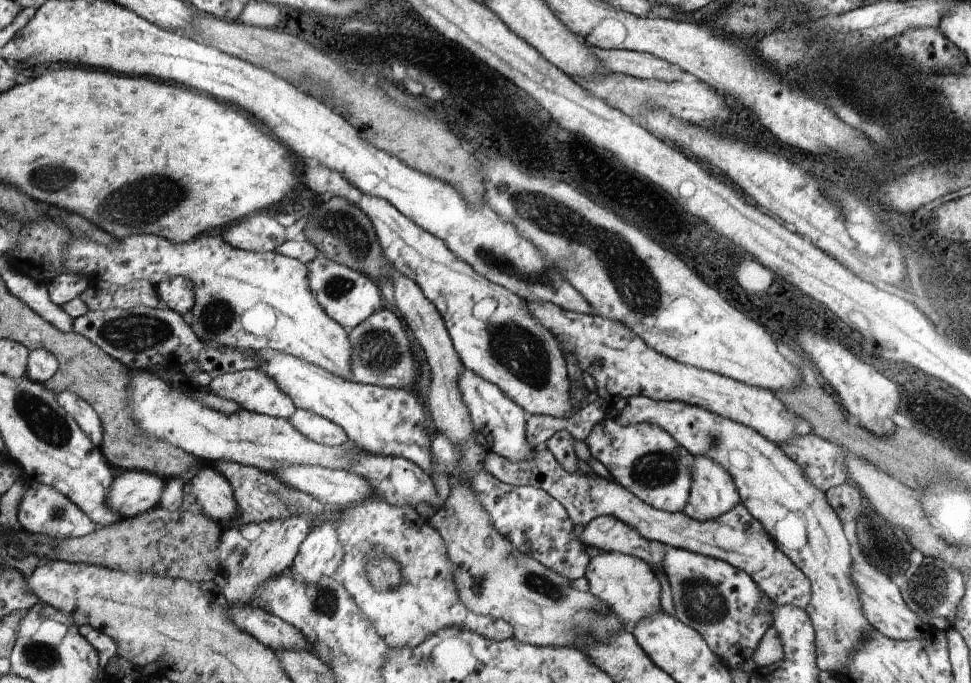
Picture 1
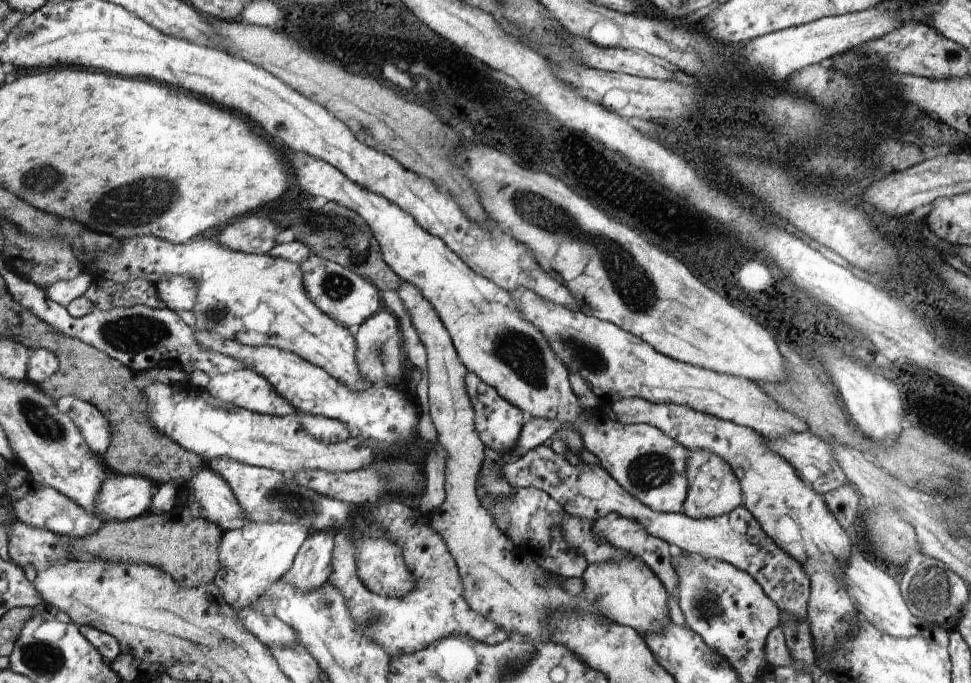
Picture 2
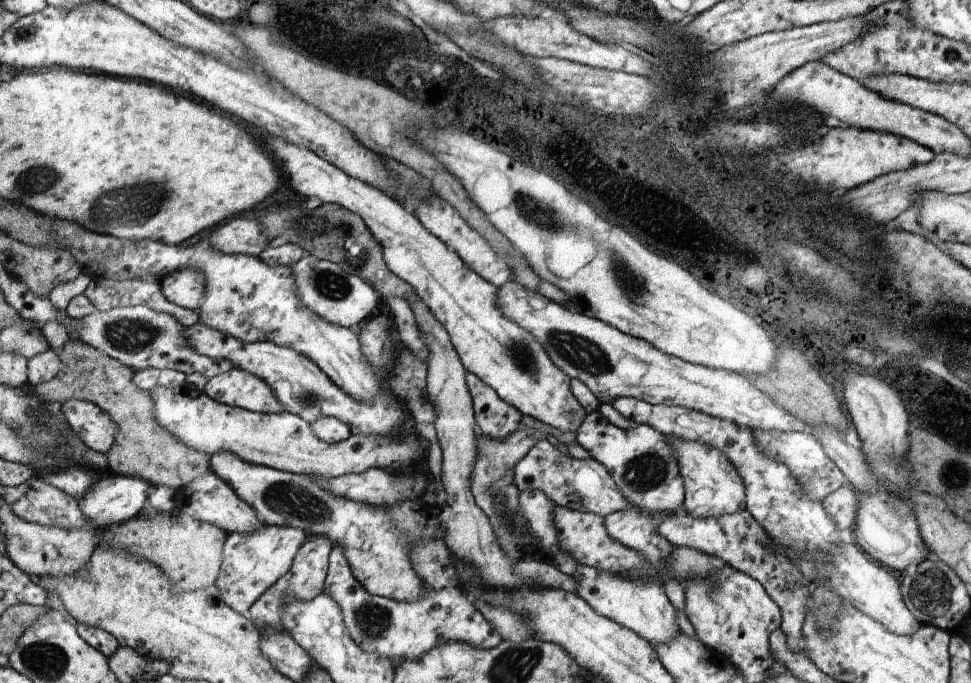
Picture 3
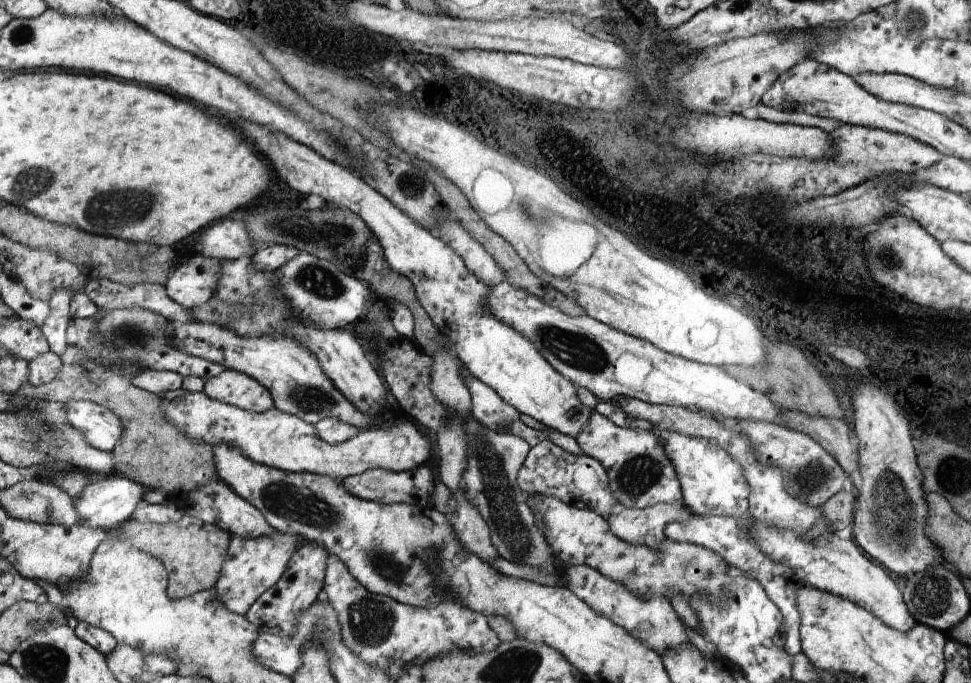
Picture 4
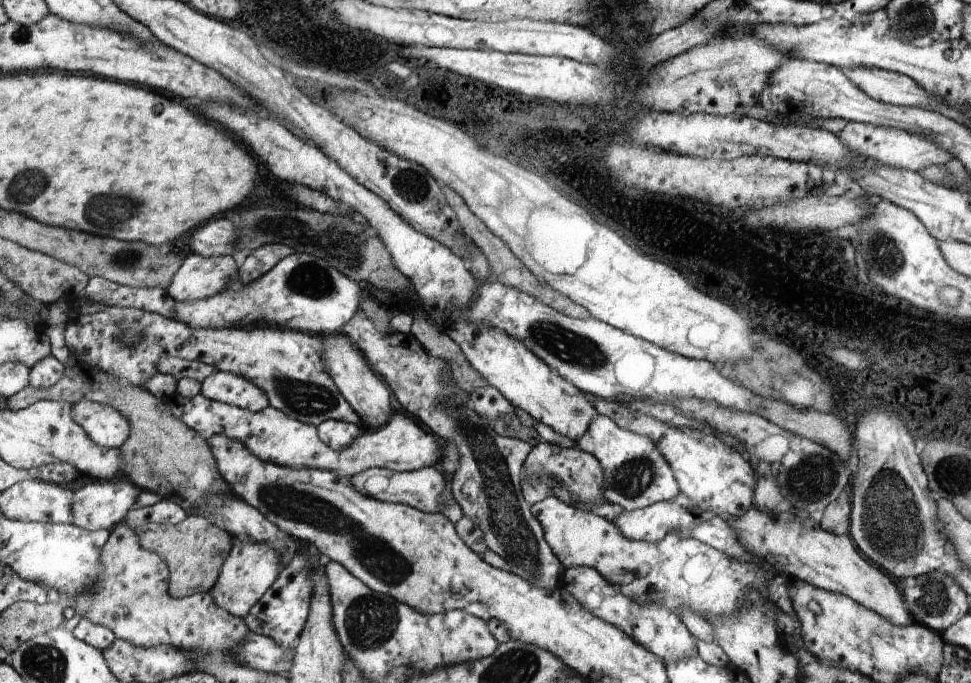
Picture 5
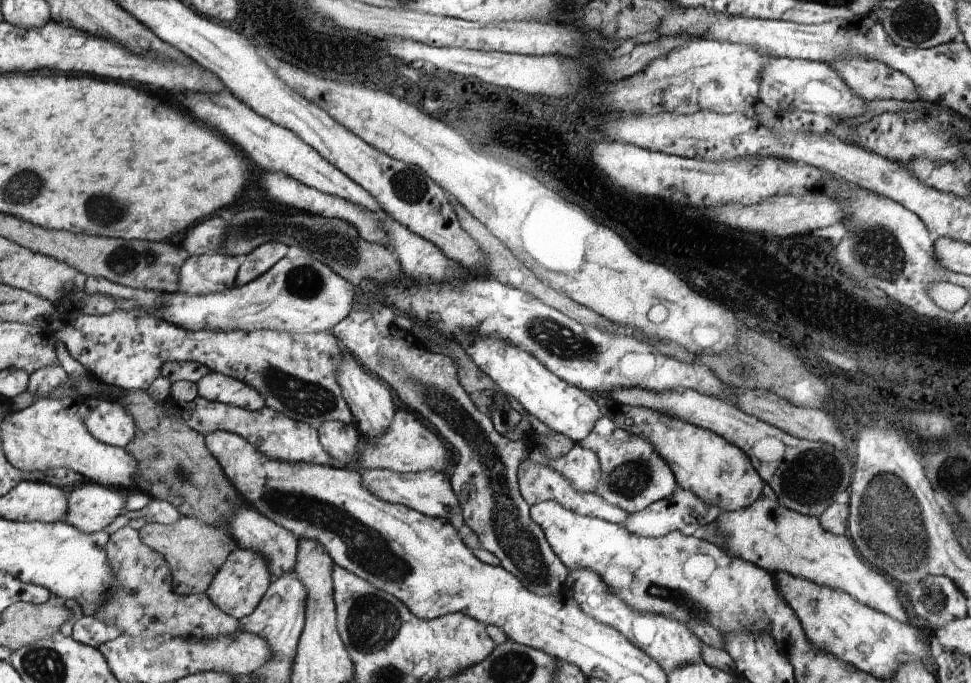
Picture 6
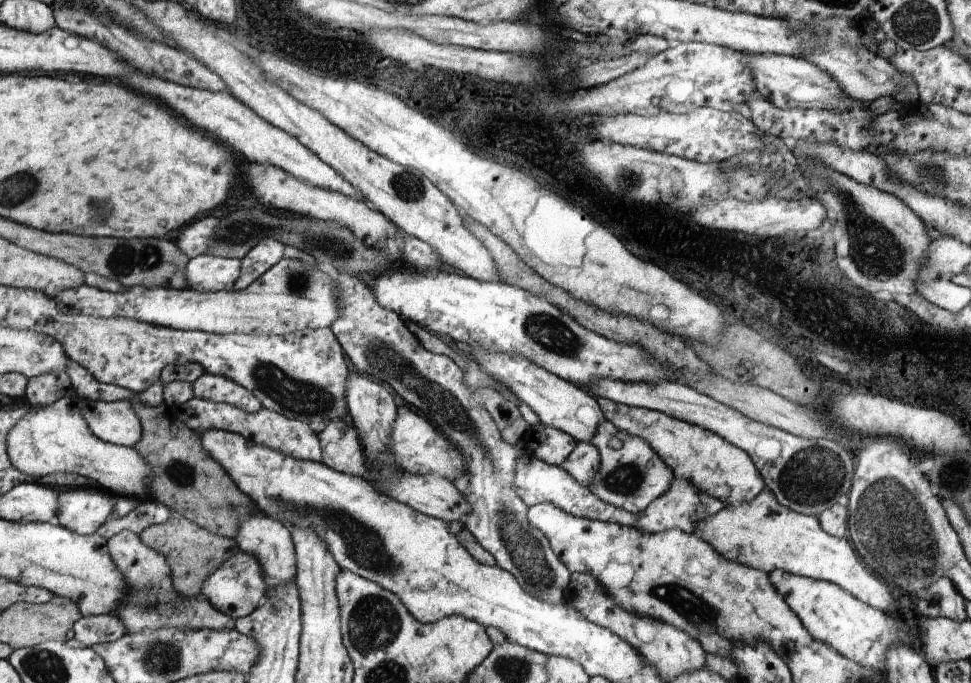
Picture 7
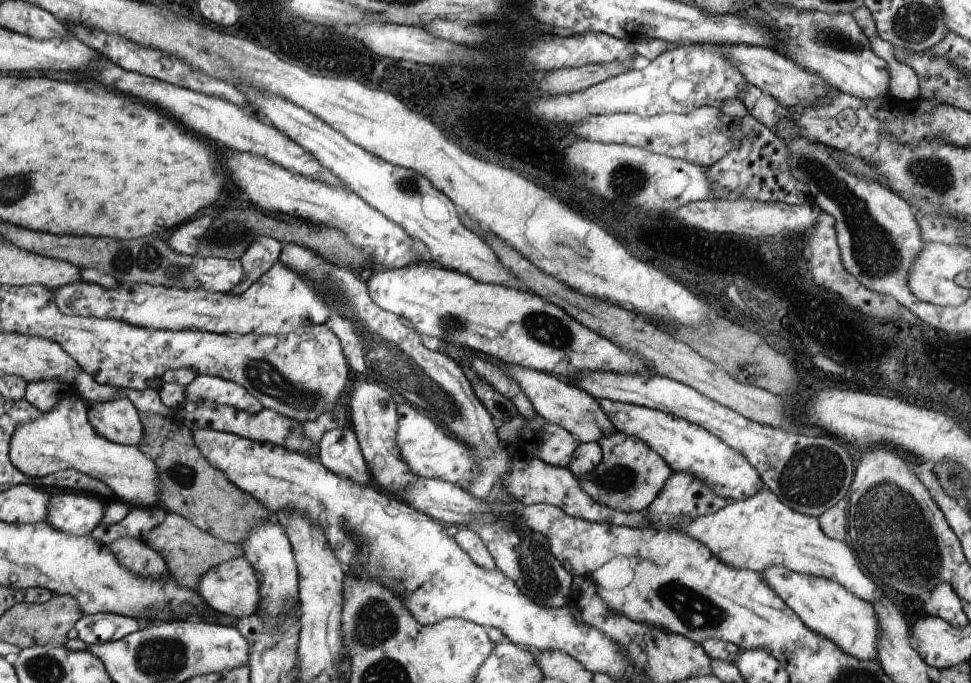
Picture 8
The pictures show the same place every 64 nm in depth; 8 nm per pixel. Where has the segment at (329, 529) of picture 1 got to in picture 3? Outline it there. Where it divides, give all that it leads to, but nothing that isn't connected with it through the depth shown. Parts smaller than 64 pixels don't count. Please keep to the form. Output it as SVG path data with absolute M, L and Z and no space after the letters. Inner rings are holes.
M312 536L307 542L300 546L296 556L292 558L292 566L285 572L284 576L265 590L256 602L253 602L245 616L254 624L258 625L258 630L279 629L281 626L281 606L289 600L297 600L297 602L307 602L313 600L317 594L322 591L325 576L328 568L328 558L332 551L331 542L323 536Z

